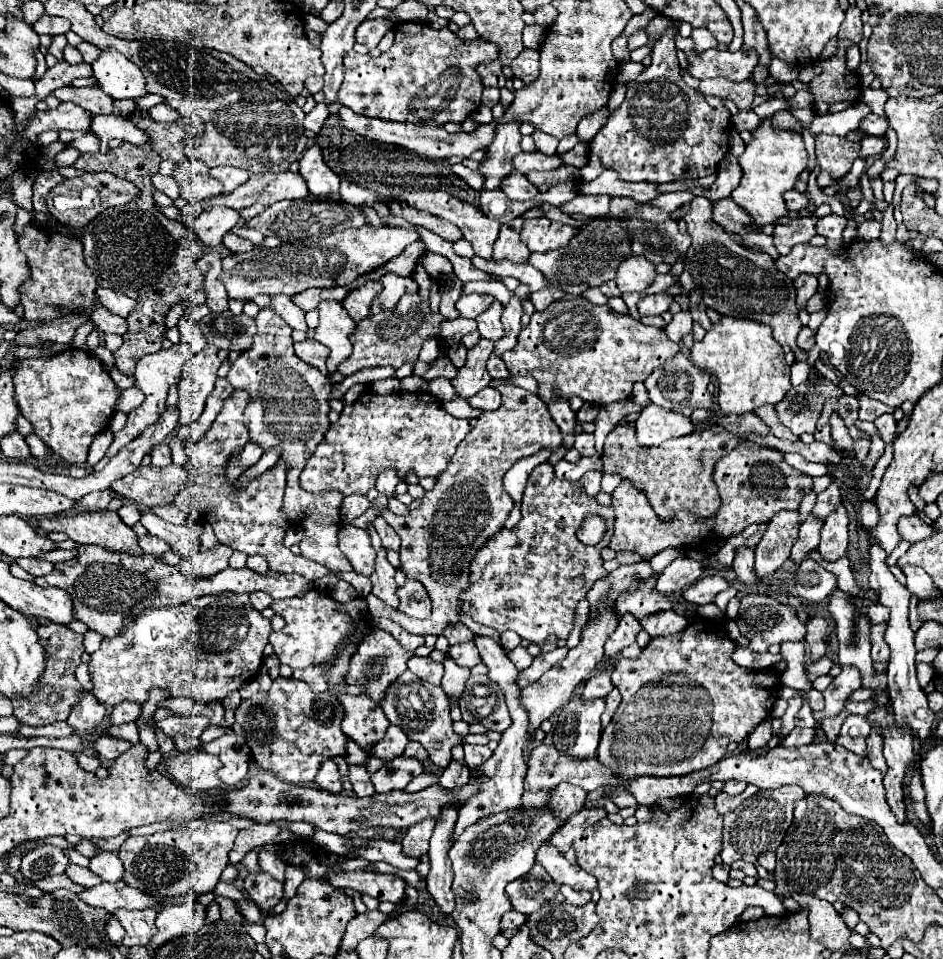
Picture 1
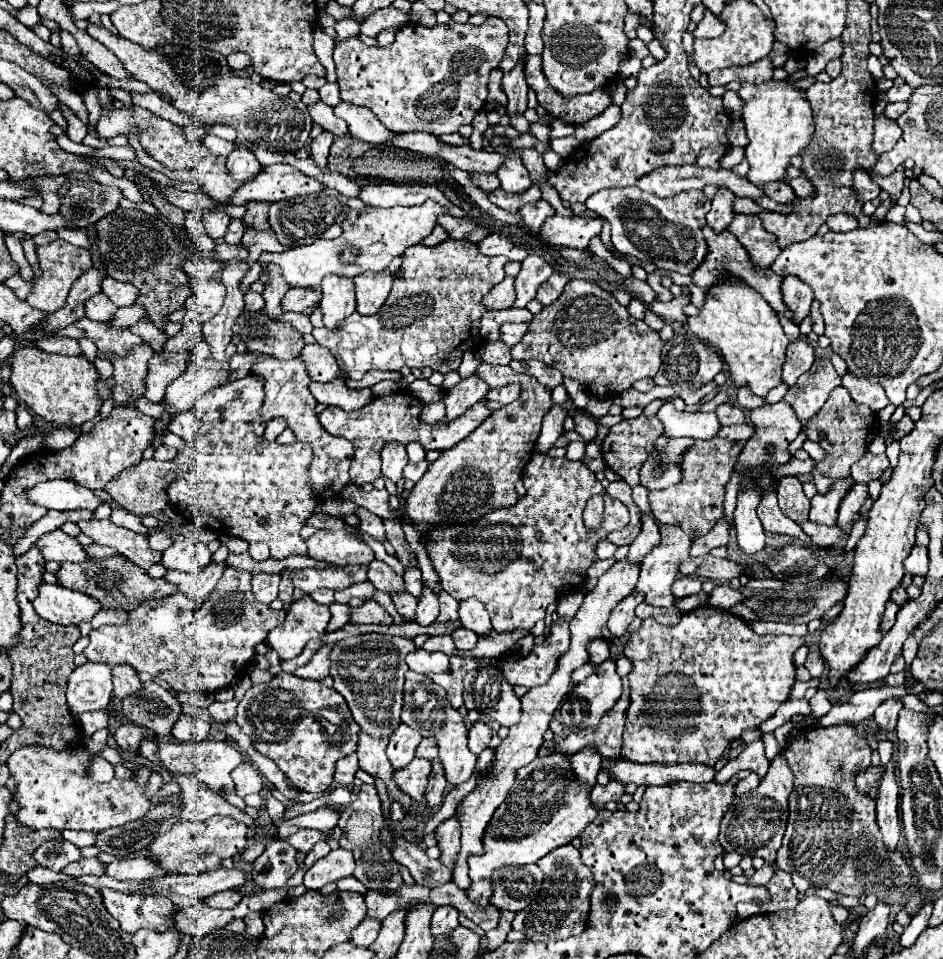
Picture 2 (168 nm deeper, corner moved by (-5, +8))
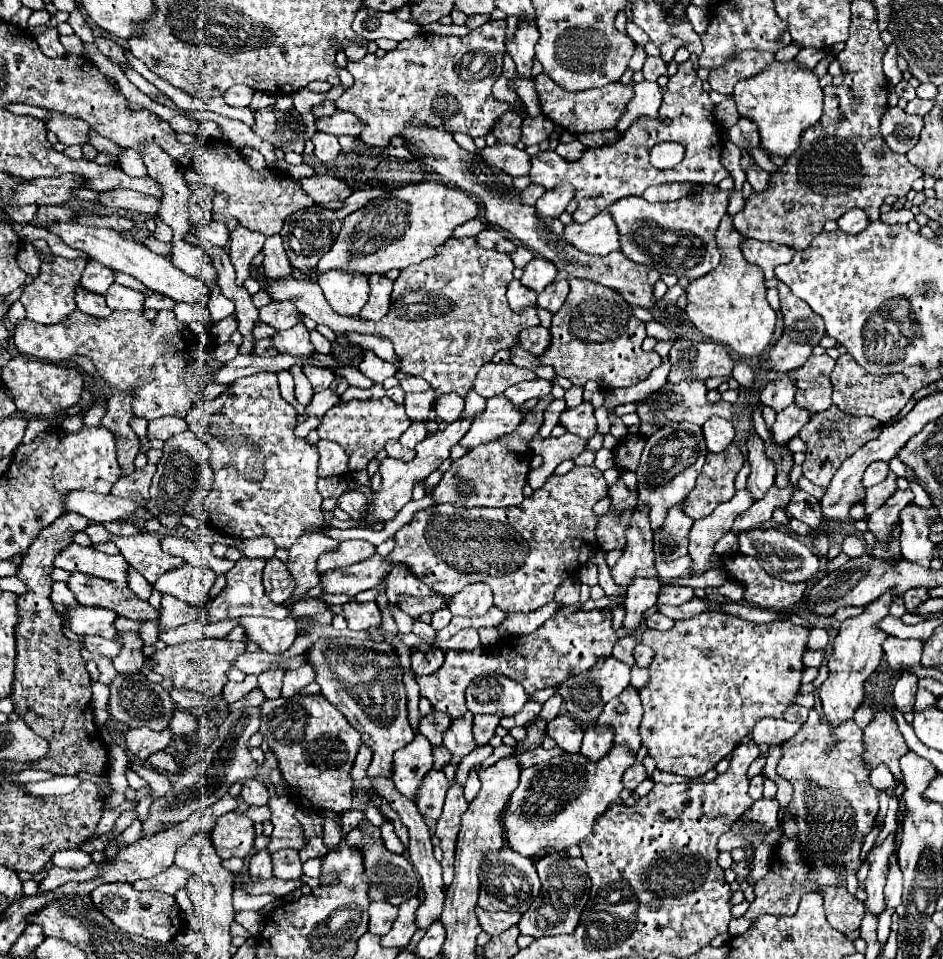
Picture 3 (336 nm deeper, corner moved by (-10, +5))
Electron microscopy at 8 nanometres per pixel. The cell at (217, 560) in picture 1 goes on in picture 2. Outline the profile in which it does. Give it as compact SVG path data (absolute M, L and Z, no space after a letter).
M210 561L202 573L184 573L184 571L168 571L166 579L176 583L182 593L192 599L204 599L218 583L222 573L226 571L226 563Z

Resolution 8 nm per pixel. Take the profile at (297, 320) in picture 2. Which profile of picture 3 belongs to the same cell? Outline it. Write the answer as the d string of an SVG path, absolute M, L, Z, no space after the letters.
M317 330L311 332L311 342L313 342L313 348L317 354L333 354L333 348L331 348L331 342L327 338L323 338Z

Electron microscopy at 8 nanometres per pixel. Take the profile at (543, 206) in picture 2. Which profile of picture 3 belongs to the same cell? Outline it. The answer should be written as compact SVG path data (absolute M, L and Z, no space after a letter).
M563 182L555 186L553 190L547 190L539 200L537 200L537 214L541 216L561 216L567 208L567 204L573 200L575 188L569 182Z

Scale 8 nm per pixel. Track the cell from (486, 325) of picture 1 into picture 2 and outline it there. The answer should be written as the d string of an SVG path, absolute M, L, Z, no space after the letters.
M502 323L500 325L500 341L504 341L506 345L514 345L522 339L524 331L528 329L528 323Z

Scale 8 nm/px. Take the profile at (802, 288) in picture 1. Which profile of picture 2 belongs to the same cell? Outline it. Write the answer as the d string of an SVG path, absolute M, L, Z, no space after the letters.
M788 275L784 277L782 283L782 295L784 295L784 303L788 303L788 307L796 315L794 323L800 323L810 313L810 305L814 301L812 287L808 287L808 283L798 279L796 275Z

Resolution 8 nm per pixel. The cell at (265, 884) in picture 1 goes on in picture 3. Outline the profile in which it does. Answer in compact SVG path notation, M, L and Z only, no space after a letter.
M279 850L273 854L273 874L275 878L295 880L303 874L297 850Z

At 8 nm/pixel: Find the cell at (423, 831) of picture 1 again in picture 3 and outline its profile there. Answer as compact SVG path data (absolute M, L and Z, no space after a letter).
M467 712L463 718L453 720L449 730L443 734L443 746L453 754L453 760L443 770L449 784L455 784L455 770L457 770L461 758L477 748L471 726L473 726L473 714Z

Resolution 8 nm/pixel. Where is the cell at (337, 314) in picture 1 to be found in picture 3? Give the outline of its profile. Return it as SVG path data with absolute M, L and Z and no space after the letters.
M329 270L317 278L325 300L341 316L359 316L369 298L369 278L365 274Z

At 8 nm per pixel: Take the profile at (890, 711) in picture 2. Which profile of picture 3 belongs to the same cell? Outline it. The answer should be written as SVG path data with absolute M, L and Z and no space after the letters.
M903 672L893 690L893 700L895 700L897 710L901 710L901 712L913 710L915 692L917 692L917 676L911 672Z

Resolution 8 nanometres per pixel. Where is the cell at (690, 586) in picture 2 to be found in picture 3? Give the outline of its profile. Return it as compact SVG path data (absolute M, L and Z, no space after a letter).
M661 586L657 602L679 606L679 604L689 602L691 598L693 598L693 588L689 586Z

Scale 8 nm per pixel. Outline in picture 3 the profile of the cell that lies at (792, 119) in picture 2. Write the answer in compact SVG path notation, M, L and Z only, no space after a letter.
M797 60L771 62L759 74L739 80L733 90L733 100L741 116L751 118L759 126L761 148L787 158L801 142L803 130L817 124L823 114L823 90L813 70L803 68Z

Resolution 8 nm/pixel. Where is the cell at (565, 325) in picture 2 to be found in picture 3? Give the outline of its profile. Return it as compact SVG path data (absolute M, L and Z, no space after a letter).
M569 278L569 284L571 292L561 310L553 316L551 346L547 354L539 358L541 364L553 366L557 376L577 386L595 380L601 388L613 390L645 380L649 372L661 364L661 356L641 350L641 342L647 338L645 324L633 316L631 306L619 292L601 284L577 278Z

